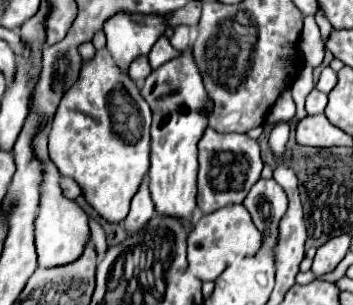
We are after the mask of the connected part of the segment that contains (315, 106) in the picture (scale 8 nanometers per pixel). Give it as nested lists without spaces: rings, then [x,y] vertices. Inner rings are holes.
[[[312,89],[312,93],[306,99],[306,111],[308,111],[308,115],[324,113],[326,105],[328,105],[328,95],[322,93],[322,91],[318,91],[318,89]]]

